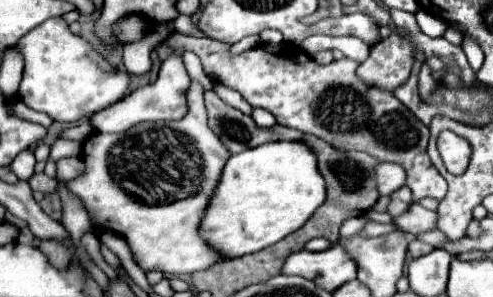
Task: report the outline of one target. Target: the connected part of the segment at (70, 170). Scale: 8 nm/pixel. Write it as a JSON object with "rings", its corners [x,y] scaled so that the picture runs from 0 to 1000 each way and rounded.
{"rings":[[[132,529],[116,542],[116,603],[120,609],[140,609],[152,603],[156,589],[164,589],[164,576],[172,569],[168,535],[164,529]]]}

